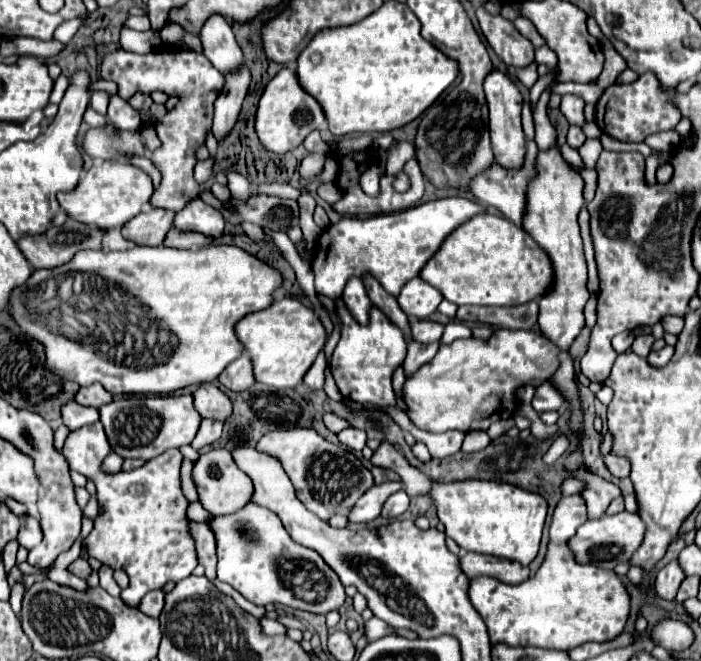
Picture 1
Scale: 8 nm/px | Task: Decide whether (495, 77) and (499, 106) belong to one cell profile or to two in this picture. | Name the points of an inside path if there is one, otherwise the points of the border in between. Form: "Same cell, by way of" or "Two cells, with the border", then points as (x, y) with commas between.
Same cell, by way of (490, 97)

